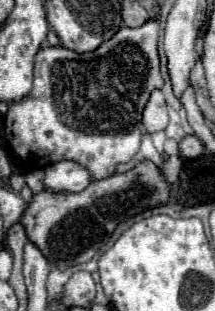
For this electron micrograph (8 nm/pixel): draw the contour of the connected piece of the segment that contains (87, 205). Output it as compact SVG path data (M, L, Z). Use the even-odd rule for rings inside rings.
M140 161L126 173L114 173L106 179L92 181L80 193L54 193L46 189L36 193L24 209L20 223L28 241L42 251L48 263L66 271L66 267L74 267L74 263L80 265L90 261L102 247L106 247L118 223L128 221L146 209L168 205L170 193L172 183L166 179L164 171L152 161Z

